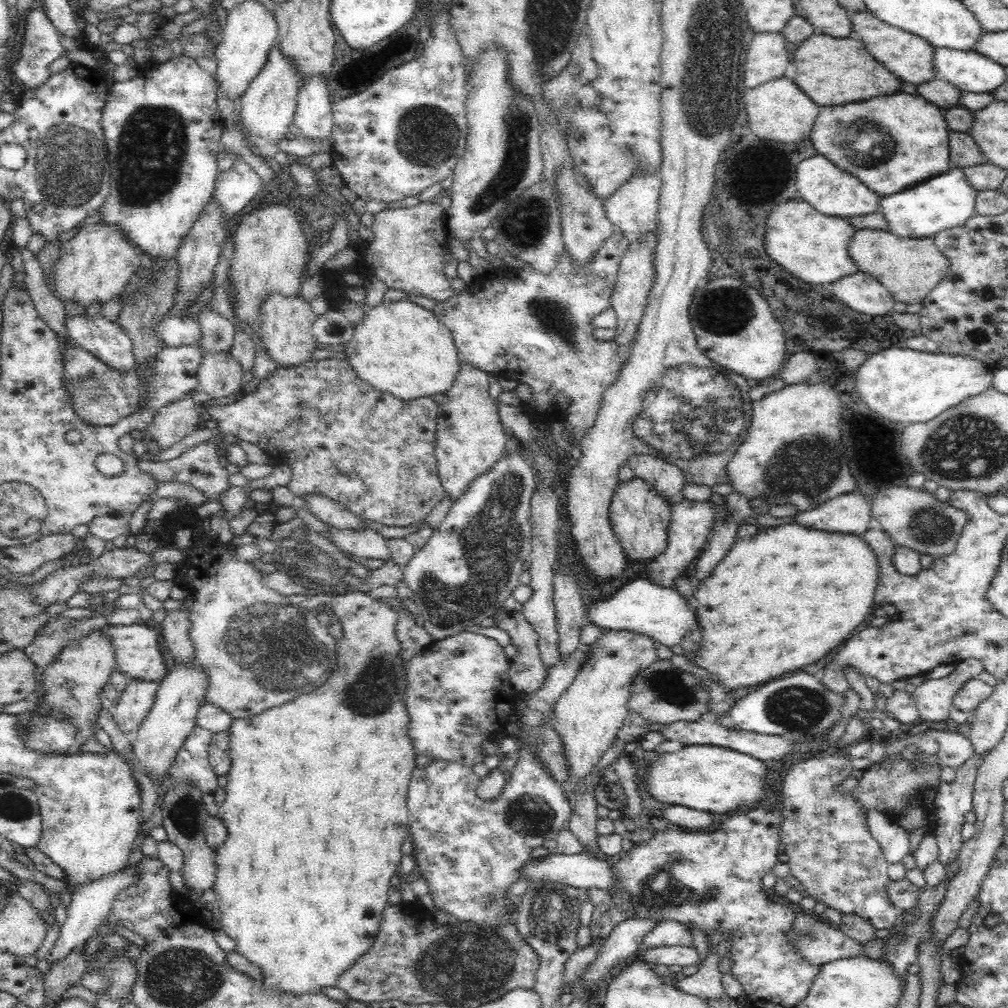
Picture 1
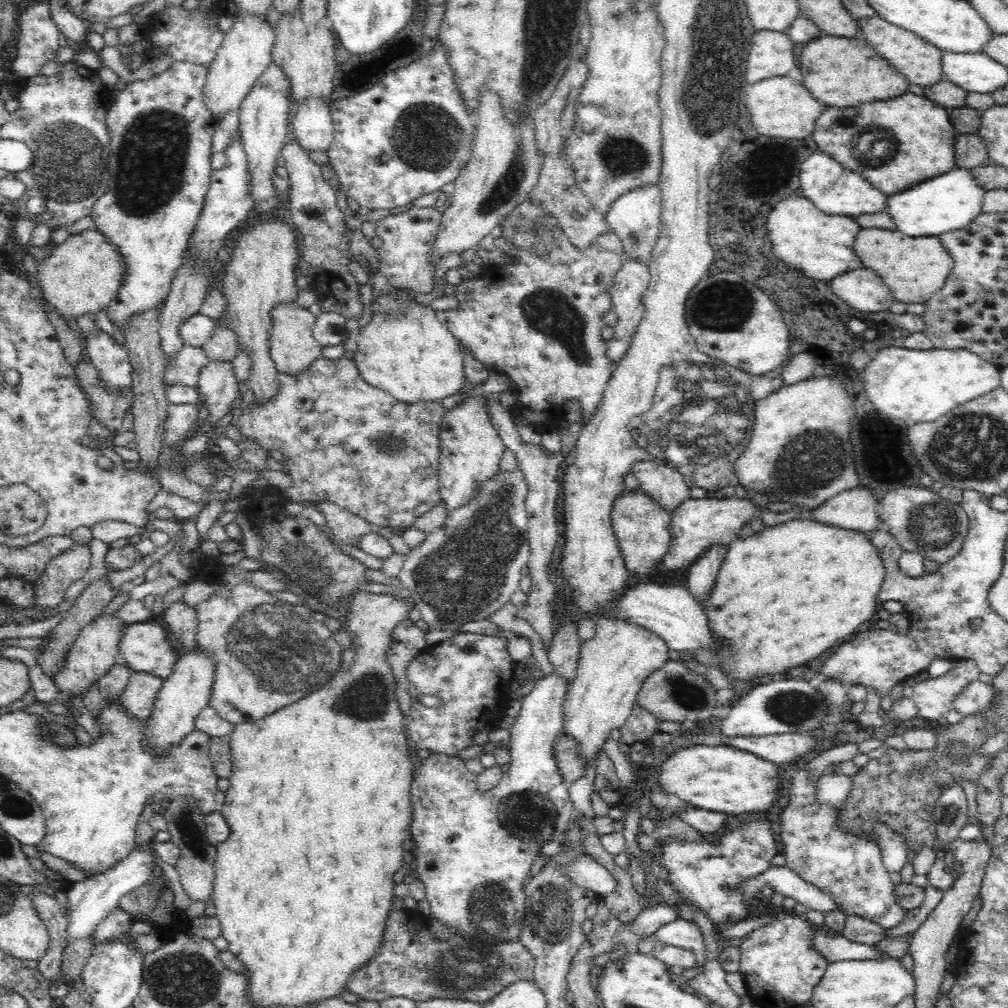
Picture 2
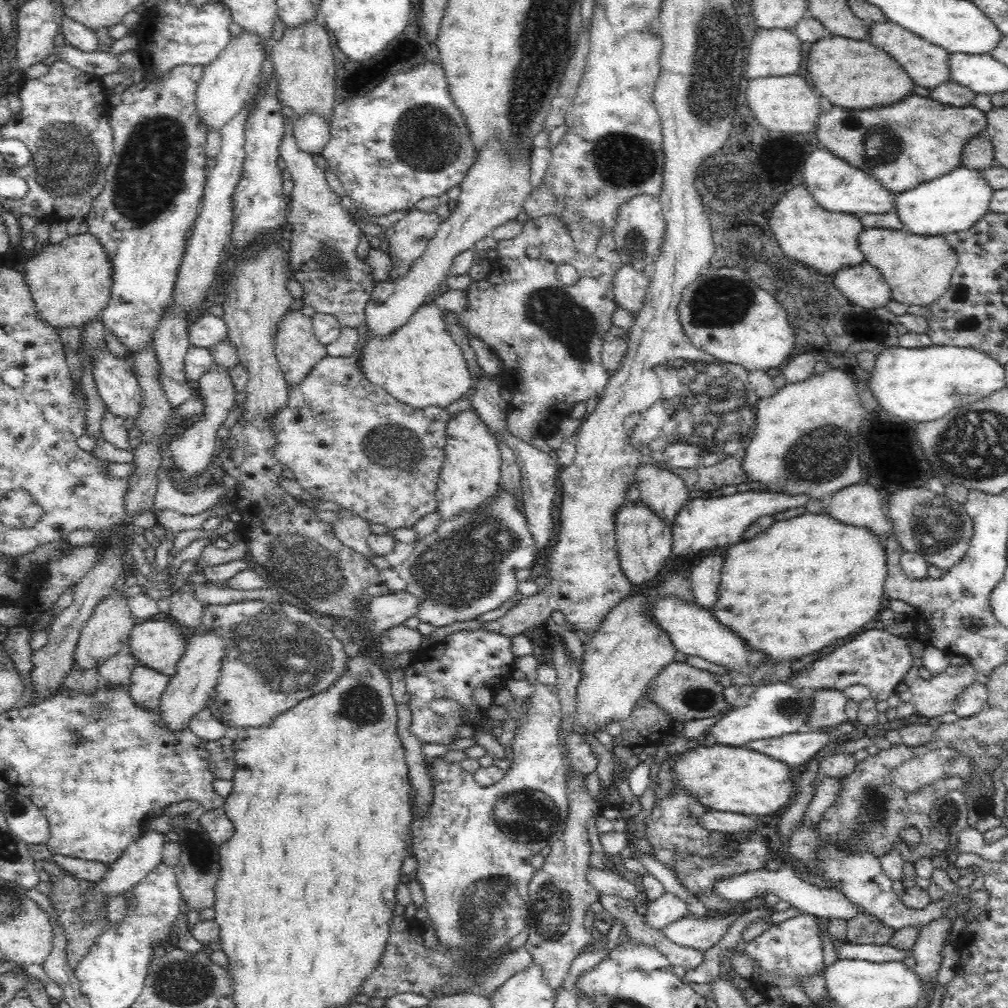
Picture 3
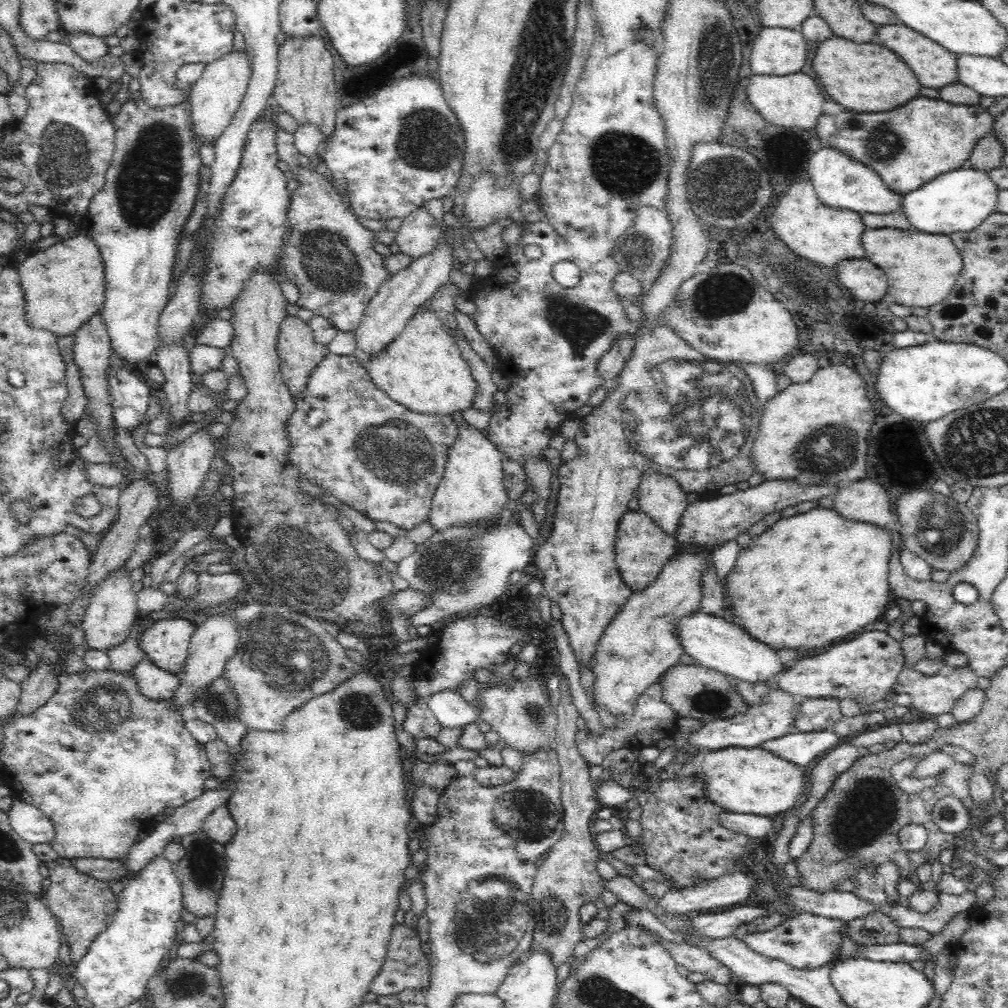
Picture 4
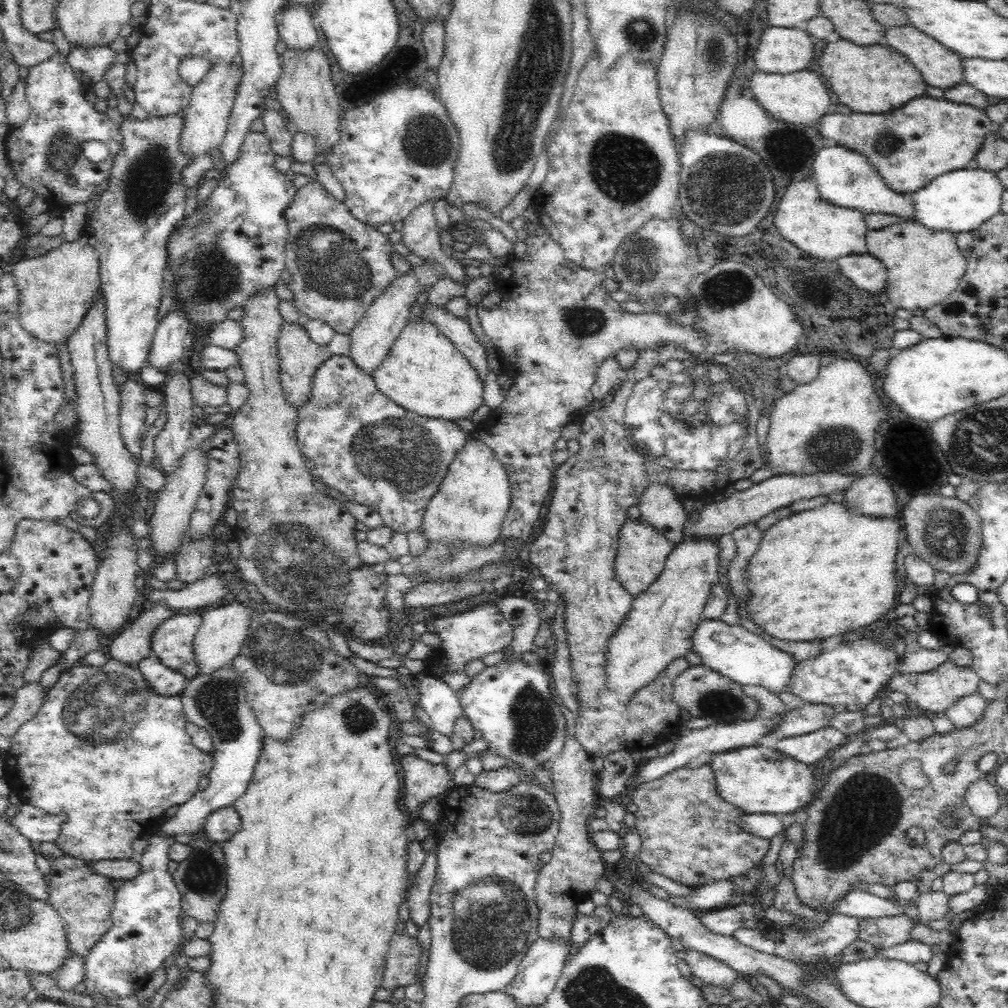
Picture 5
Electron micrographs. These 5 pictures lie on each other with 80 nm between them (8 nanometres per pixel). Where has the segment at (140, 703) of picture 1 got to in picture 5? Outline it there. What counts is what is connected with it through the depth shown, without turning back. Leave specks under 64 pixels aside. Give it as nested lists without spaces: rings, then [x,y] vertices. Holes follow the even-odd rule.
[[[150,655],[139,662],[140,673],[151,687],[151,690],[162,696],[179,695],[188,681],[184,675],[164,667],[158,657]]]

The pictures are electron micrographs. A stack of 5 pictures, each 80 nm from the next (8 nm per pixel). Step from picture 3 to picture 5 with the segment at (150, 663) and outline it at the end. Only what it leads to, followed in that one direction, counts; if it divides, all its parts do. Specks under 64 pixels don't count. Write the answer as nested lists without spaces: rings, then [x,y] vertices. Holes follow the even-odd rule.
[[[176,613],[167,618],[152,635],[151,654],[159,658],[164,667],[176,670],[187,680],[196,676],[199,667],[195,664],[194,637],[202,622],[202,614]]]

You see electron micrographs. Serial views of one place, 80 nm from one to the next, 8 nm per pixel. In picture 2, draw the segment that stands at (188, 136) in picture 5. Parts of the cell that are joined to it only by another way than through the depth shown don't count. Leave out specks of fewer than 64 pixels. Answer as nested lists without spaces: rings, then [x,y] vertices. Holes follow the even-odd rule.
[[[238,14],[234,20],[232,30],[225,34],[216,58],[208,66],[206,82],[202,86],[206,109],[210,110],[216,120],[224,119],[229,112],[238,112],[246,95],[272,61],[271,50],[275,33],[270,23],[254,14]]]

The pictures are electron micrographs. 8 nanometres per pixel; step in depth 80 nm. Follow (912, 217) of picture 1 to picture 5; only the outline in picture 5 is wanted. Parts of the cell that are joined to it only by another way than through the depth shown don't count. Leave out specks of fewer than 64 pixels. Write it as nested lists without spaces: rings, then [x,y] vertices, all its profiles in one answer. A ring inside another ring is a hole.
[[[974,166],[941,174],[912,194],[914,220],[928,229],[948,230],[954,234],[976,230],[983,222],[1001,212],[1002,196],[1006,189],[997,173]]]

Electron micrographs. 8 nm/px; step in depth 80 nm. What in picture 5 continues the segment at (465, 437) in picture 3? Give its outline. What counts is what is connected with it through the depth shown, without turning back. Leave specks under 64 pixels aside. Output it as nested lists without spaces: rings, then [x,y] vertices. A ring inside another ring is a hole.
[[[474,433],[456,454],[438,492],[430,499],[419,531],[428,545],[442,539],[464,539],[474,547],[485,547],[501,537],[501,529],[511,503],[509,478],[494,452]]]

